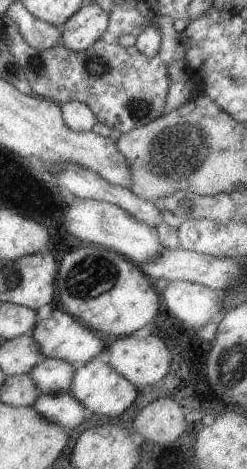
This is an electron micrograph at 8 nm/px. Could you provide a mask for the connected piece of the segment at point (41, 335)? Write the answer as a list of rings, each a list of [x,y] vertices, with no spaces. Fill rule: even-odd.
[[[52,311],[52,317],[38,321],[30,335],[46,359],[62,359],[74,367],[84,367],[104,351],[102,339],[64,311]]]

